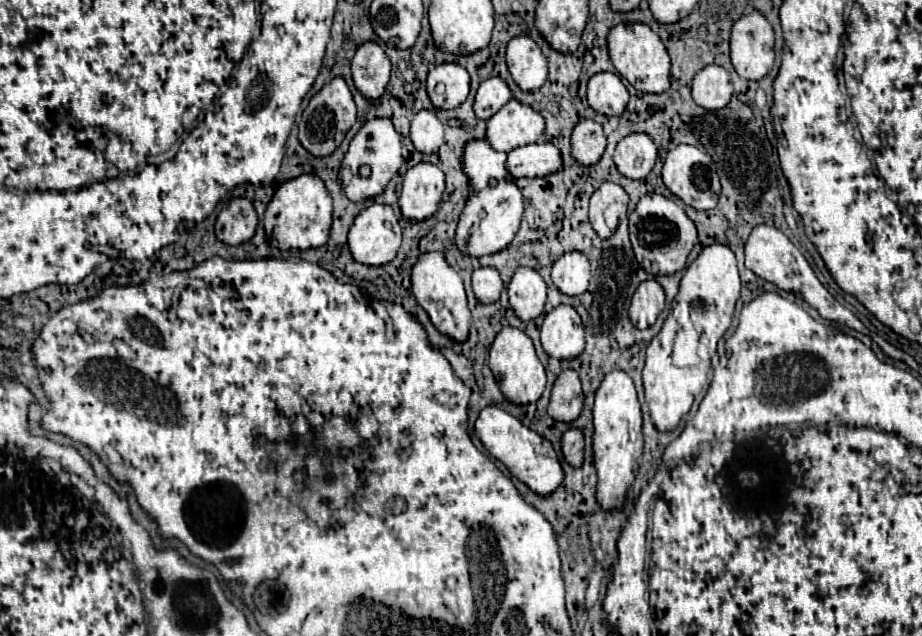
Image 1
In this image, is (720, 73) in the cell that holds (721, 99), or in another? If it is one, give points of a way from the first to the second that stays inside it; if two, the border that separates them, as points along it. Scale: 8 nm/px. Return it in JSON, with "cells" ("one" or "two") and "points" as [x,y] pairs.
{"cells":"one","points":[[721,87]]}

